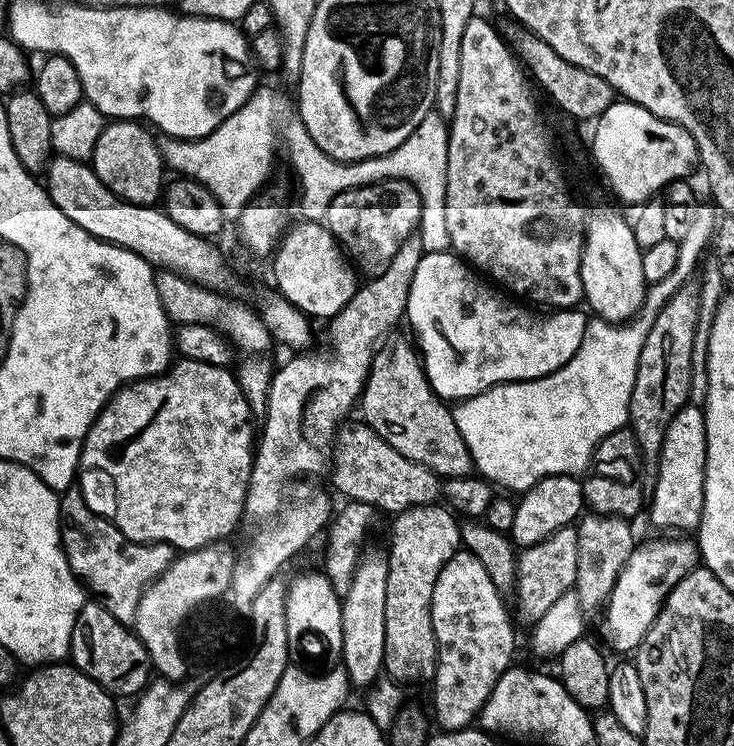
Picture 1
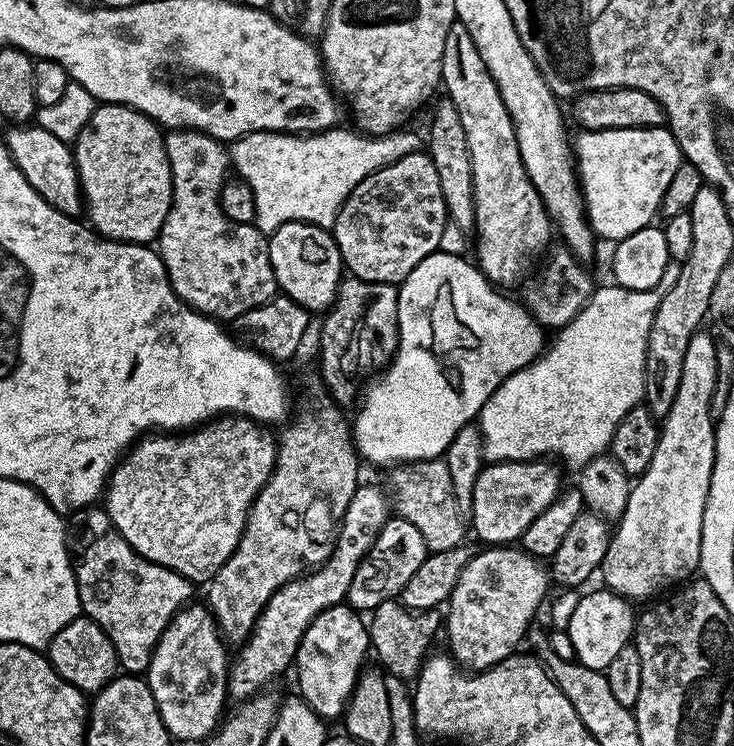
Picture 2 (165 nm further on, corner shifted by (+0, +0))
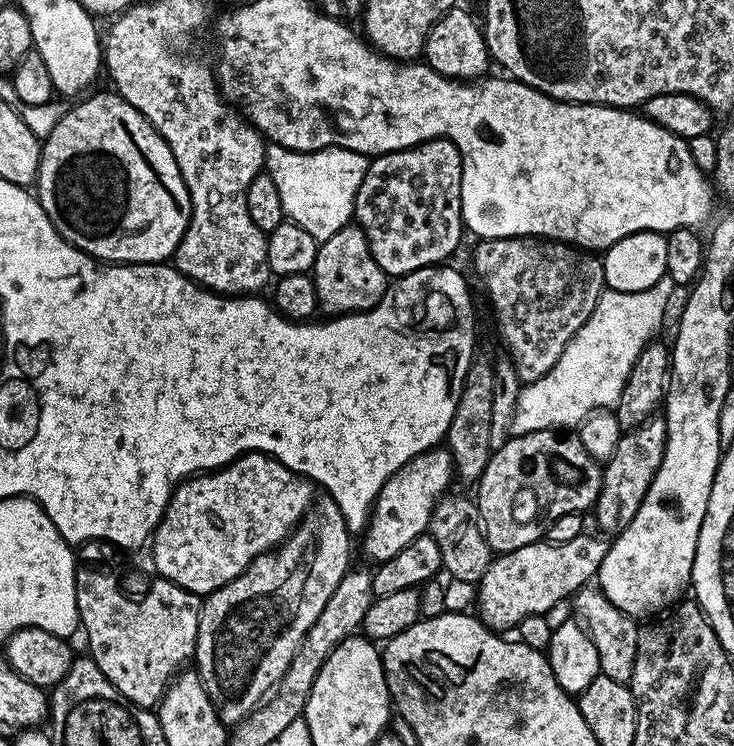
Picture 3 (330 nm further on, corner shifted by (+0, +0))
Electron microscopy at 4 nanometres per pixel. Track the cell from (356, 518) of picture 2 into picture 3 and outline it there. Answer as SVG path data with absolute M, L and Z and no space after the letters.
M447 447L427 448L422 454L410 458L410 462L403 464L376 496L372 515L368 517L368 527L362 533L365 554L381 565L394 558L394 554L406 550L414 538L425 535L434 506L449 491L448 483L453 483L453 480L452 455Z

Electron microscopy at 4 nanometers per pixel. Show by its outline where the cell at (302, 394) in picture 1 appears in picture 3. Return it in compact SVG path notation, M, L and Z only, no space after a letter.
M324 494L321 497L321 500L320 497L313 499L310 510L305 512L283 543L270 552L256 556L242 575L203 597L194 668L200 673L202 686L206 686L206 694L226 726L245 720L279 685L284 671L291 666L294 654L300 649L306 630L314 626L318 614L322 614L322 606L330 602L330 594L338 590L338 582L342 582L350 570L348 559L352 556L353 537L342 510L338 510L331 496Z

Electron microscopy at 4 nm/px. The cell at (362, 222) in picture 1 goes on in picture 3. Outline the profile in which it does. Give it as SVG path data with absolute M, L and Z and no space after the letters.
M428 140L425 144L417 144L414 148L403 148L401 152L387 152L384 156L377 156L368 165L368 177L362 182L362 186L356 195L356 210L354 213L355 223L366 234L366 242L370 242L370 254L374 254L374 262L382 266L382 270L389 278L399 278L408 272L417 272L419 268L440 266L444 260L460 244L460 235L465 235L464 220L460 216L460 189L463 188L462 174L464 173L464 159L449 140Z

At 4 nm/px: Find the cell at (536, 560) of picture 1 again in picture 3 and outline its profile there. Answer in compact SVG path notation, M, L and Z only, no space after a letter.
M663 415L651 416L642 426L627 429L620 441L614 446L614 454L603 465L600 478L600 493L594 505L596 524L601 533L615 534L626 527L638 514L638 506L642 506L642 498L646 498L646 490L650 490L650 482L662 464L662 454L666 446L666 422Z

